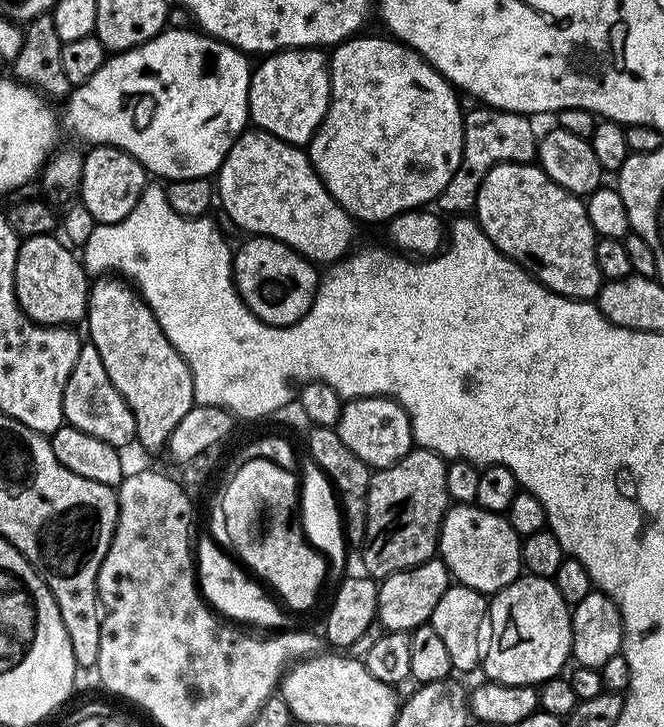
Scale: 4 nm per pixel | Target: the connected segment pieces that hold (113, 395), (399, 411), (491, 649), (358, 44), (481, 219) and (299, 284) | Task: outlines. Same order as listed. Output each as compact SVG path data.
M90 342L81 343L78 362L74 362L74 370L66 382L64 418L71 427L94 434L94 438L102 438L102 442L110 442L121 450L136 439L134 414L122 394L118 394L114 382L110 382L110 374L106 374L106 366L102 366L102 358Z
M358 396L345 403L336 432L369 469L388 468L412 451L412 427L404 407L390 396Z
M521 575L510 586L491 597L486 617L488 635L486 649L481 659L481 671L491 683L504 685L539 686L548 680L557 679L572 653L572 616L571 607L564 603L562 594L558 594L555 579L546 576Z
M357 34L335 45L330 52L328 65L328 81L330 82L331 96L328 97L328 113L324 115L324 121L319 130L312 135L306 145L308 161L314 166L314 170L320 175L320 180L326 186L326 190L335 200L344 207L349 216L360 220L385 220L391 221L402 212L410 212L419 209L439 197L440 192L450 182L454 170L458 170L458 162L462 158L462 146L464 145L464 112L460 108L461 97L457 89L449 84L448 80L437 70L426 63L412 48L400 43L395 38L384 36L364 36Z
M499 164L486 174L476 195L474 219L480 229L488 235L498 251L509 256L527 268L540 283L559 296L569 296L572 300L595 301L600 295L602 277L598 262L594 258L595 230L590 226L590 218L584 209L585 201L579 195L558 186L548 177L543 168L531 164Z
M255 234L247 239L240 249L235 249L231 261L236 290L244 299L245 306L267 324L297 324L310 310L316 297L317 265L280 240Z

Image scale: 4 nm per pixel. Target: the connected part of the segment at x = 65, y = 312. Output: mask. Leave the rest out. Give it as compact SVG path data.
M55 235L29 236L21 243L14 270L16 300L35 324L76 326L88 314L90 276L84 271L81 257L56 239Z

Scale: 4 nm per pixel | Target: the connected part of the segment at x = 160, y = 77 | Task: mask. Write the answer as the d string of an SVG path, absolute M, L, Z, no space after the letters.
M167 27L164 31L159 32L155 38L146 41L138 48L130 48L127 52L109 55L108 59L104 61L102 70L98 70L98 74L94 74L94 78L75 85L63 101L63 104L65 103L64 124L78 139L85 140L85 145L122 149L126 154L133 156L144 167L145 172L153 177L164 176L165 181L198 178L199 176L211 177L213 174L219 173L221 162L231 150L237 136L245 131L250 120L246 95L250 79L250 63L248 64L248 60L249 57L240 49L233 48L231 44L217 40L216 37L207 35L203 31Z

